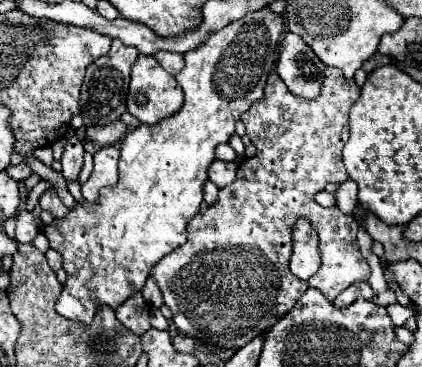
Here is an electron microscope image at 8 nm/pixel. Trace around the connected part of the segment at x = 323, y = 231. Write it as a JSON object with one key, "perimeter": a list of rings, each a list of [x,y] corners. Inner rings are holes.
{"perimeter":[[[326,69],[324,87],[312,101],[292,95],[280,77],[270,73],[264,97],[242,115],[246,135],[252,139],[256,155],[242,159],[236,181],[230,187],[220,189],[218,201],[188,223],[188,241],[182,247],[176,247],[168,257],[162,257],[150,271],[150,277],[158,283],[164,295],[164,303],[172,311],[172,323],[180,333],[196,337],[208,345],[240,349],[288,313],[308,287],[320,289],[328,301],[334,301],[336,295],[352,283],[368,281],[370,267],[358,251],[356,219],[352,215],[340,215],[340,211],[326,209],[314,201],[316,193],[328,183],[344,183],[348,179],[342,163],[342,147],[348,141],[348,113],[358,97],[360,89],[354,79],[344,79],[336,69]],[[298,219],[308,219],[320,241],[318,249],[322,265],[310,281],[300,281],[288,267],[292,255],[292,231]]]}

